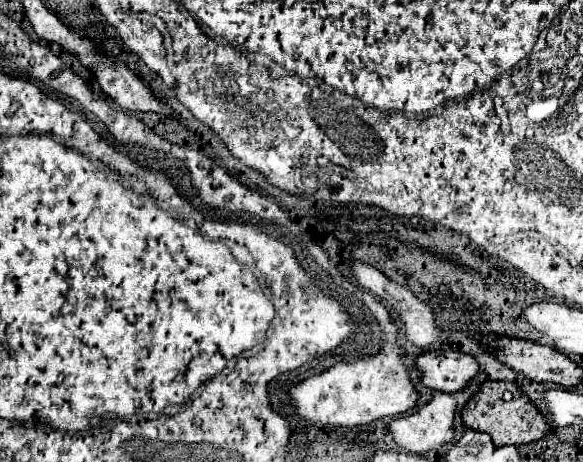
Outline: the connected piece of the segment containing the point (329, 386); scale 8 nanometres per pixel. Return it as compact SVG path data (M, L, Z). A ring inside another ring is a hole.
M368 293L366 306L373 313L375 321L383 331L383 347L379 353L355 361L341 361L333 365L331 369L317 373L297 385L289 387L289 401L295 409L297 417L311 421L311 423L323 423L323 425L337 425L337 427L355 427L365 425L381 417L395 417L405 413L415 405L419 399L417 389L411 385L407 367L401 361L401 355L405 351L399 349L395 339L395 325L389 319L387 309Z

